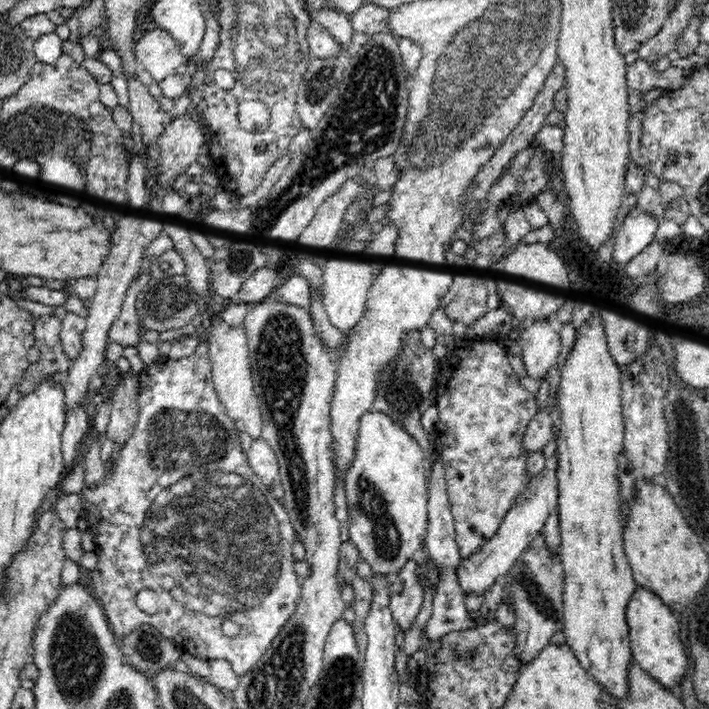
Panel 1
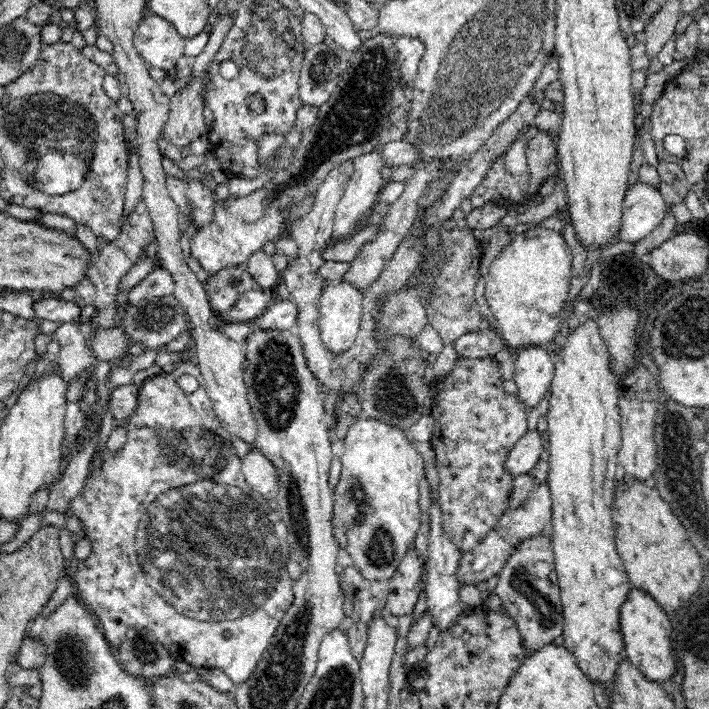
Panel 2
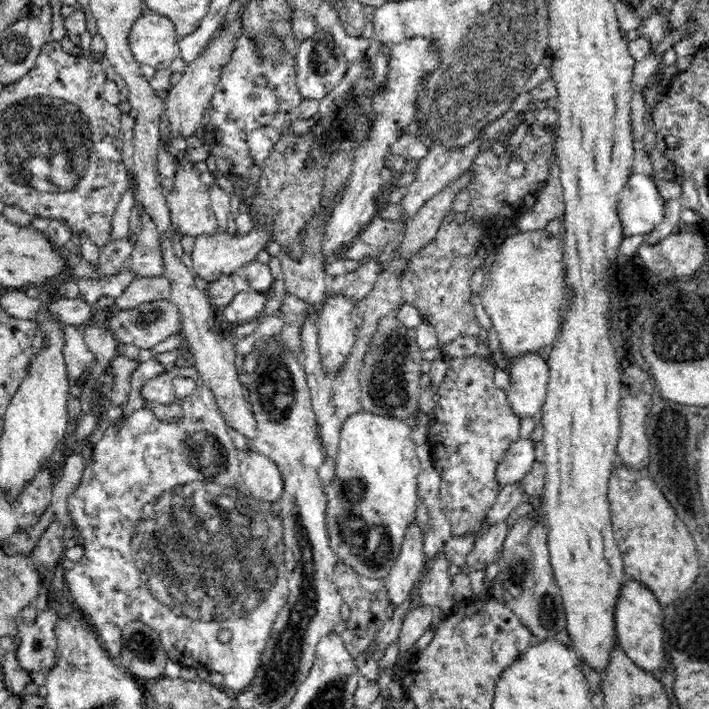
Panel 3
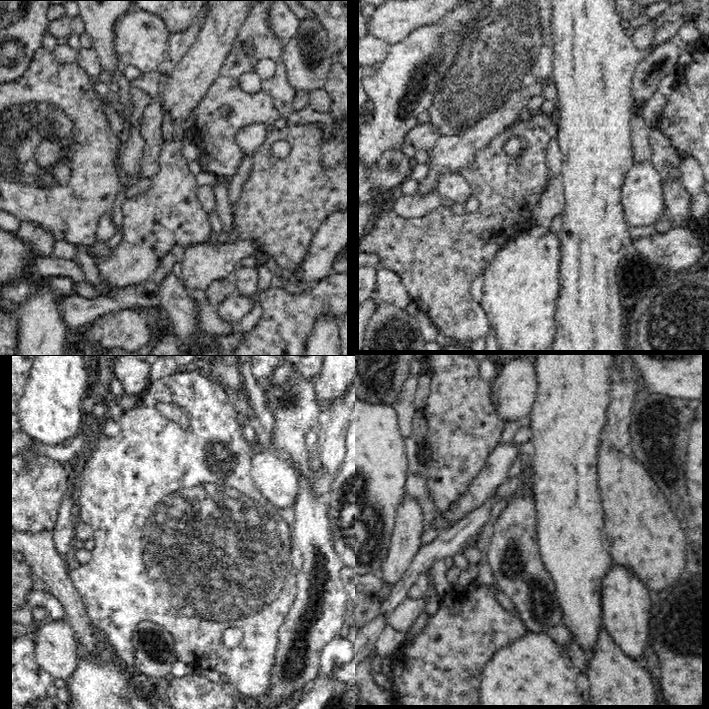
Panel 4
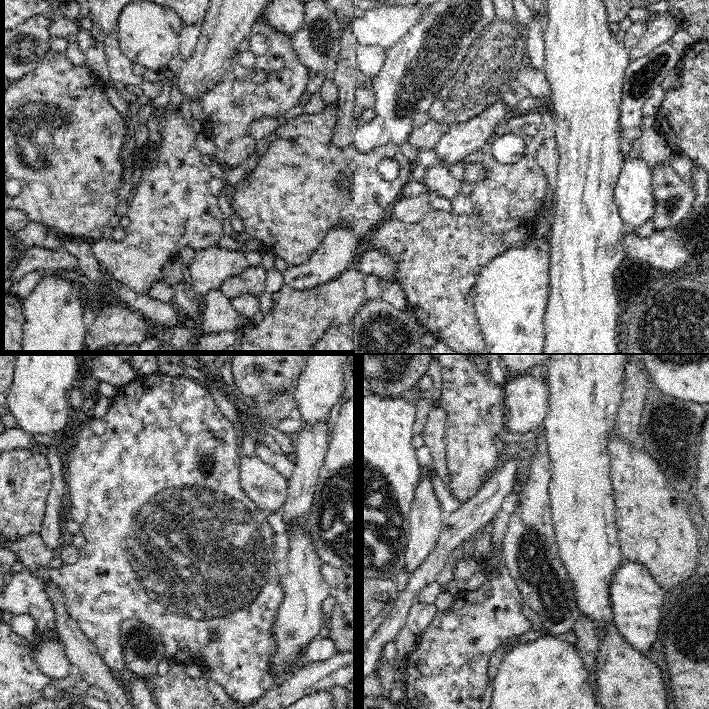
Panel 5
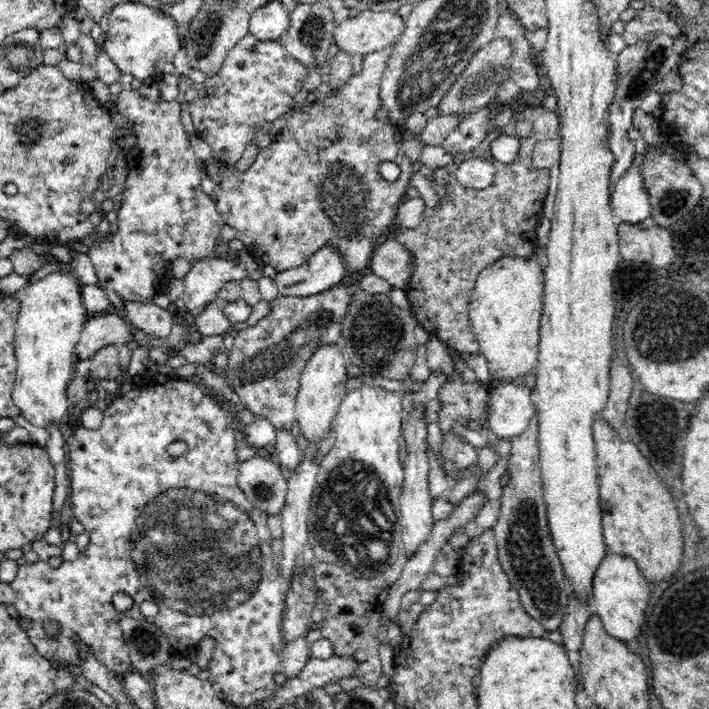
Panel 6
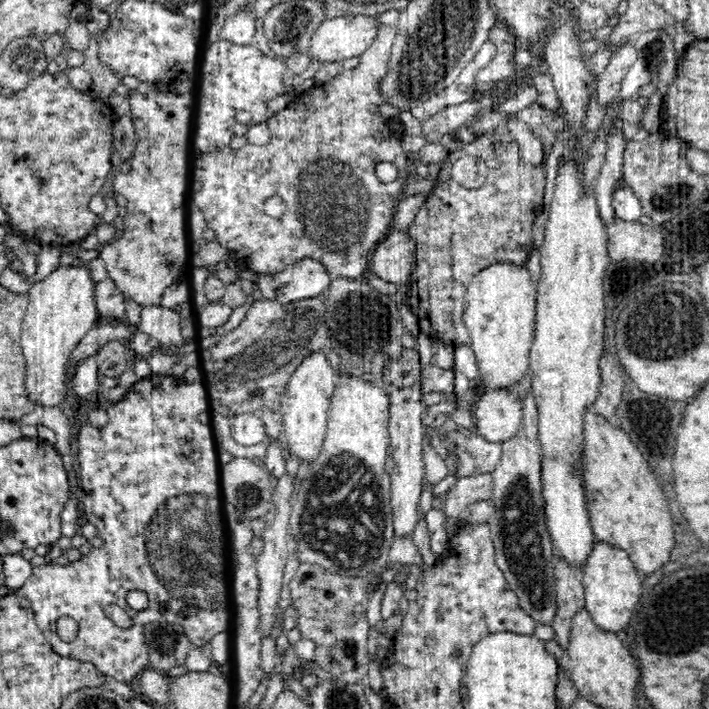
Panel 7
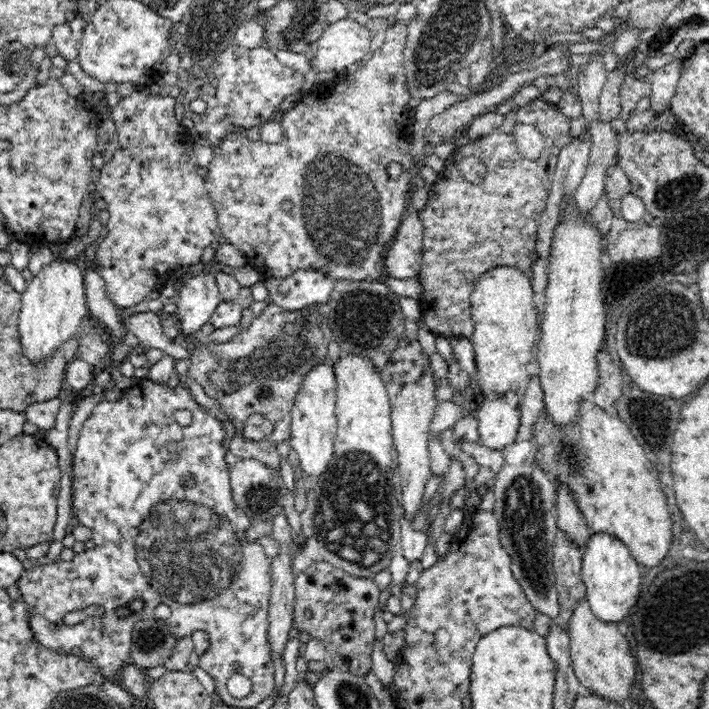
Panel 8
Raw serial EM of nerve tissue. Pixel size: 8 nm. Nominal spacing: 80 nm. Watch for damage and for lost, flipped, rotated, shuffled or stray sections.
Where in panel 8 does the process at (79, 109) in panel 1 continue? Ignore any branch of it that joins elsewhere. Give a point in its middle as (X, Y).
(39, 185)

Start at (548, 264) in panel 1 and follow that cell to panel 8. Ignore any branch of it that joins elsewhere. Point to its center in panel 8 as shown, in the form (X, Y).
(505, 313)

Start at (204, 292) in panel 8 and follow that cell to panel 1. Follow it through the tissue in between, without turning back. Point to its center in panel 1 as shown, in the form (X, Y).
(368, 118)

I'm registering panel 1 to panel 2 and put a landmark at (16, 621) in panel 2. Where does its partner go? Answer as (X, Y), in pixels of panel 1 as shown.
(18, 615)

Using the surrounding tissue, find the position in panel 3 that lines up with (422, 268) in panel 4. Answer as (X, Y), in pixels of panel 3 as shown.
(418, 273)

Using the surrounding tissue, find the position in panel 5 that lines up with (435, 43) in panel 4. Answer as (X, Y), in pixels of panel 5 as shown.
(431, 46)

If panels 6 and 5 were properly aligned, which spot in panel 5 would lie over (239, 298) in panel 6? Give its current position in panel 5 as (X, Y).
(243, 293)

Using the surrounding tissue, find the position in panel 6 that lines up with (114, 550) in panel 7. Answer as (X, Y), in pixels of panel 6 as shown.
(101, 550)

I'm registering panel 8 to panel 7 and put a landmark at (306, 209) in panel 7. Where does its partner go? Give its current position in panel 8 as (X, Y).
(318, 209)

